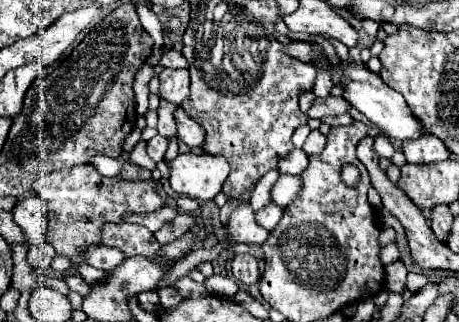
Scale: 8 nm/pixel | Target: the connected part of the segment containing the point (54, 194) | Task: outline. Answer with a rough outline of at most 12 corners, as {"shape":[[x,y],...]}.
{"shape":[[93,165],[37,177],[47,241],[81,265],[101,225],[163,207],[155,181],[109,179]]}

